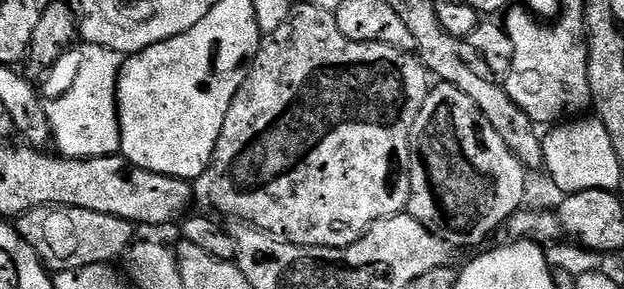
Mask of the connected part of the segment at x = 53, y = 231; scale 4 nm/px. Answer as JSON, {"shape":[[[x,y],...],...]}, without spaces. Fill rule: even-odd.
{"shape":[[[41,206],[19,214],[16,229],[34,249],[43,266],[51,272],[88,268],[89,265],[114,264],[135,241],[135,223],[104,212],[75,206]]]}

